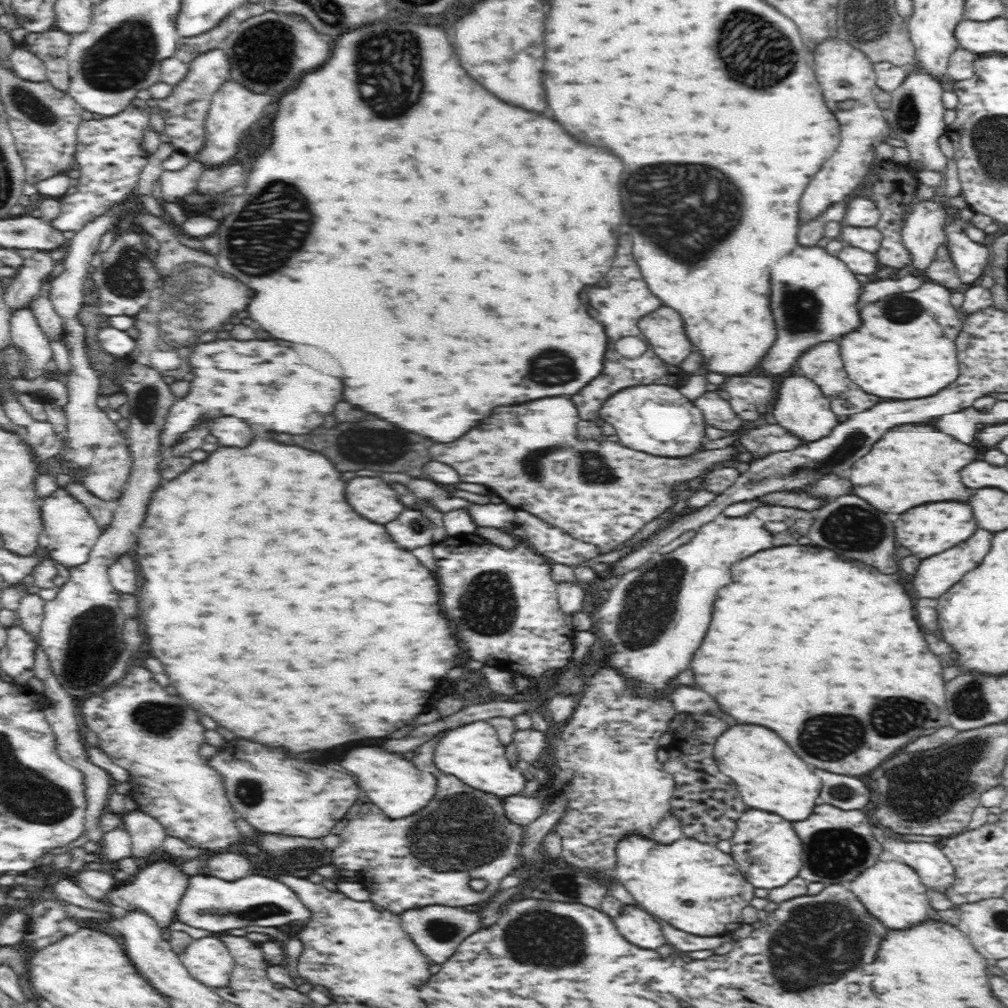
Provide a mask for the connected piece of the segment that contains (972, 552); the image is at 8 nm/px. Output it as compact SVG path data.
M978 528L977 532L966 541L962 541L940 554L921 559L916 576L914 576L914 590L918 592L918 596L937 599L938 596L942 596L942 592L950 590L950 586L960 582L967 572L974 570L974 567L983 561L990 550L992 537L993 534L990 531Z

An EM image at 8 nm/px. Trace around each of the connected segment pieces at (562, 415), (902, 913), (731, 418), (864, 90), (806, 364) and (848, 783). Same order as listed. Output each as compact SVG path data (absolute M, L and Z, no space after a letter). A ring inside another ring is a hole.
M542 398L538 402L530 402L530 406L506 406L506 410L498 410L486 426L470 430L470 438L462 438L458 446L430 446L430 456L456 468L462 482L483 484L516 511L526 510L548 522L548 525L571 534L578 541L594 544L602 554L606 554L612 552L614 546L630 540L646 522L658 518L676 502L672 490L674 484L702 476L706 470L717 468L718 462L732 465L735 463L734 454L742 450L733 443L722 449L672 458L643 453L616 442L596 444L595 440L578 440L576 426L579 412L568 398Z
M878 858L872 867L865 869L853 881L844 884L859 898L867 912L882 922L887 930L905 930L926 921L931 908L926 886L917 875L910 866L895 858L887 861Z
M708 392L692 401L700 410L709 425L720 430L734 431L741 427L741 419L734 412L728 400L715 392Z
M842 34L826 38L818 42L814 54L810 54L811 66L816 73L819 85L824 92L824 100L831 109L837 121L840 122L839 145L828 162L818 172L818 178L810 182L810 190L800 200L799 220L812 220L820 212L824 212L834 202L844 203L848 196L864 182L869 173L868 168L875 162L876 147L893 137L889 123L885 119L884 109L873 98L873 88L877 86L874 64L860 48L854 48ZM852 100L854 105L850 109L840 107L840 102Z
M826 342L826 346L814 346L814 350L810 350L810 354L806 354L806 358L804 356L798 358L792 371L802 376L808 376L809 380L816 382L824 397L830 400L831 408L839 421L846 420L852 414L864 412L864 410L876 406L878 402L882 402L882 398L876 398L872 394L864 394L862 390L858 390L858 386L854 386L855 382L847 377L840 355L840 346L830 346L830 342Z
M816 768L813 772L822 780L818 802L844 810L866 810L871 806L871 792L857 777L834 774Z

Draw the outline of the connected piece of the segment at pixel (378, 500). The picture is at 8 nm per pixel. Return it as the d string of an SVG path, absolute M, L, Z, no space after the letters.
M352 478L346 486L346 498L358 514L378 524L394 520L404 510L404 504L398 502L396 492L380 478Z

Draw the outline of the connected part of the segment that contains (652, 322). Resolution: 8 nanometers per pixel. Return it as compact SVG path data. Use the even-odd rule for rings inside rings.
M668 306L644 316L637 326L648 347L669 365L678 366L694 348L683 330L682 317Z

